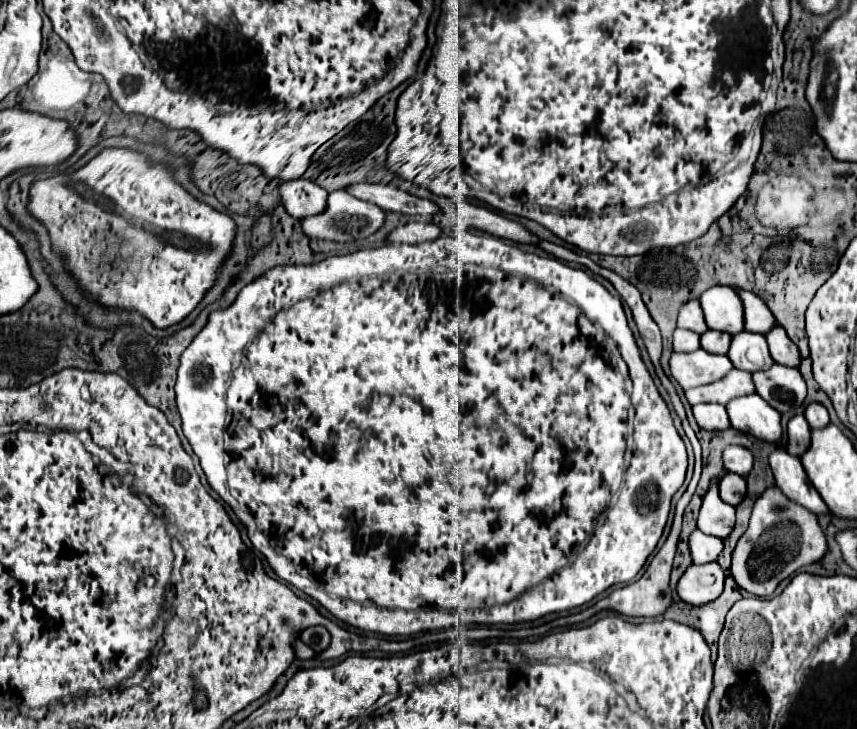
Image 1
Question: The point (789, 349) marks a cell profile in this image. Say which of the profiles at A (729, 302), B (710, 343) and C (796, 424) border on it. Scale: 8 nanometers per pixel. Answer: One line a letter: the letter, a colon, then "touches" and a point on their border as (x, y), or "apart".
A: apart
B: apart
C: apart

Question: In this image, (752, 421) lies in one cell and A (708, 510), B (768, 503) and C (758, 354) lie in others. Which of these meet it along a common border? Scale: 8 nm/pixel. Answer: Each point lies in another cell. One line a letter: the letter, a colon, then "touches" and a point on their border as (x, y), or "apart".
A: apart
B: apart
C: apart

